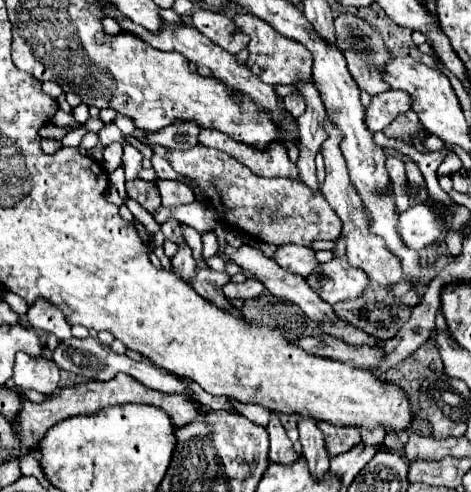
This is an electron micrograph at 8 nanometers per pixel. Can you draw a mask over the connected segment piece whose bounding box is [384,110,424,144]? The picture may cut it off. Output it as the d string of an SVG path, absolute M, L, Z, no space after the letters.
M410 110L410 112L406 112L406 114L400 114L400 116L384 130L384 134L386 134L388 138L396 138L396 140L402 140L402 142L406 142L406 144L412 144L412 140L414 140L416 136L420 136L422 130L424 130L424 128L422 128L418 116Z

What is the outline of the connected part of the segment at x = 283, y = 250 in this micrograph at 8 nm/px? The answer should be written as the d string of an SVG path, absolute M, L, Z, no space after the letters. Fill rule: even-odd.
M286 244L276 250L274 260L288 272L298 274L298 276L308 276L316 268L320 268L320 262L316 260L316 252L312 248L296 246L296 244Z

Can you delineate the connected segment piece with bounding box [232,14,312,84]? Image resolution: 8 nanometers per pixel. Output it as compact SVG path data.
M236 14L232 20L244 34L250 36L250 42L248 42L250 56L246 64L266 84L296 84L296 80L312 80L312 74L310 74L312 58L308 56L308 50L300 42L280 36L280 32L276 32L270 24L264 24L264 20L256 20L256 16L252 14Z

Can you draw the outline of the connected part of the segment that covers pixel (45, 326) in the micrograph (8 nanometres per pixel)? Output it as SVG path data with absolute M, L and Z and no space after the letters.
M36 298L36 302L28 308L26 318L34 328L44 330L44 332L52 332L60 340L72 336L68 318L62 314L62 310L56 304L52 304L46 298Z

